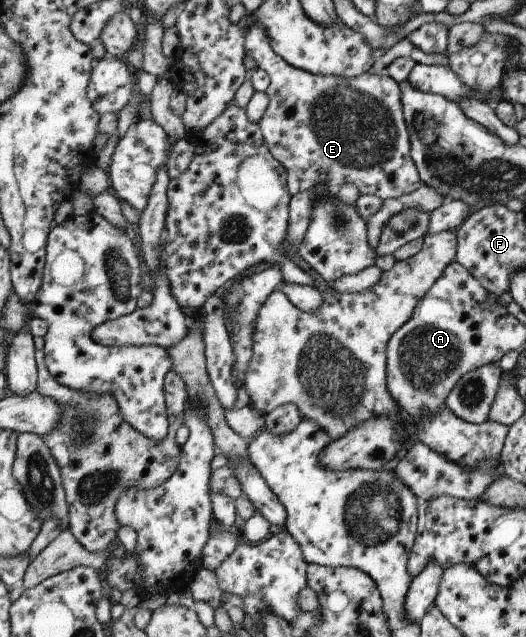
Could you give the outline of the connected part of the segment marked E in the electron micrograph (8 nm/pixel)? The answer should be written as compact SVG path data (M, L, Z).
M252 18L248 29L243 42L244 54L251 57L257 69L269 76L269 84L264 90L268 104L258 122L259 130L271 156L286 170L290 195L307 191L316 184L325 184L332 193L345 184L353 184L360 195L389 200L409 194L420 185L417 168L409 156L411 146L402 116L398 82L379 73L365 72L353 78L343 78L335 74L319 76L295 69L272 51L266 30Z

